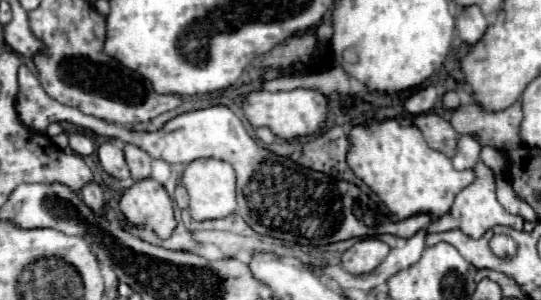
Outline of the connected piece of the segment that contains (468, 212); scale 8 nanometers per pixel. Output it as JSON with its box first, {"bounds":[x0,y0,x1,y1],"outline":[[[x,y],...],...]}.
{"bounds":[426,162,524,238],"outline":[[[478,162],[474,166],[474,172],[476,172],[476,180],[456,196],[452,208],[442,218],[434,218],[428,224],[426,232],[444,232],[444,230],[458,228],[458,230],[462,230],[464,234],[468,234],[472,238],[480,238],[486,230],[490,230],[492,226],[498,226],[498,224],[522,230],[524,220],[520,216],[514,216],[508,210],[504,210],[502,204],[496,200],[496,186],[494,186],[494,174],[492,174],[492,170],[488,166],[484,166],[482,162]]]}

